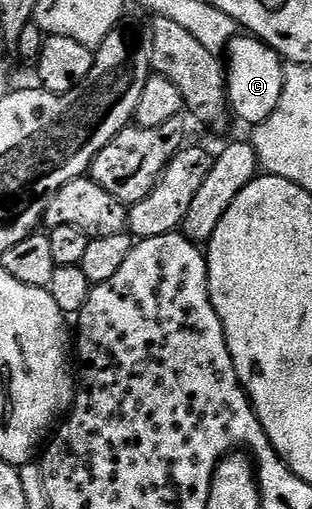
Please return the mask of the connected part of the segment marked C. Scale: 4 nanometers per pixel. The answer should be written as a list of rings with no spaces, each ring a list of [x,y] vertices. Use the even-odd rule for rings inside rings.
[[[242,34],[226,51],[227,101],[231,111],[248,126],[262,124],[276,110],[283,94],[284,64],[278,53],[257,37]]]

